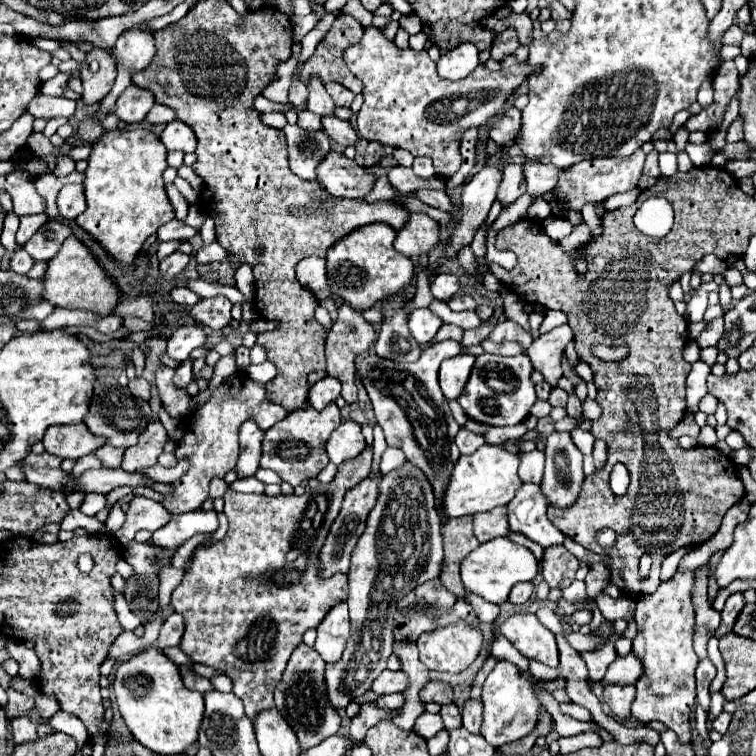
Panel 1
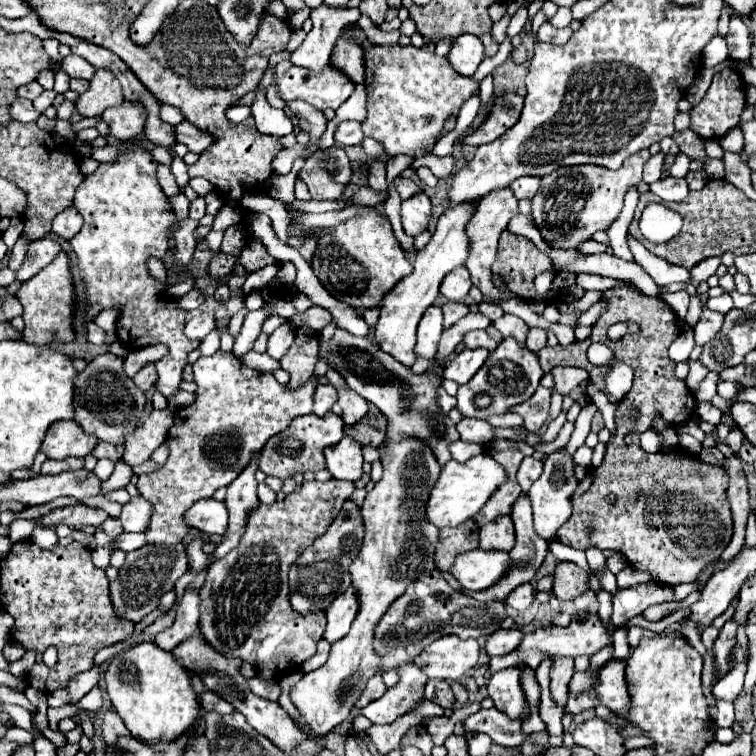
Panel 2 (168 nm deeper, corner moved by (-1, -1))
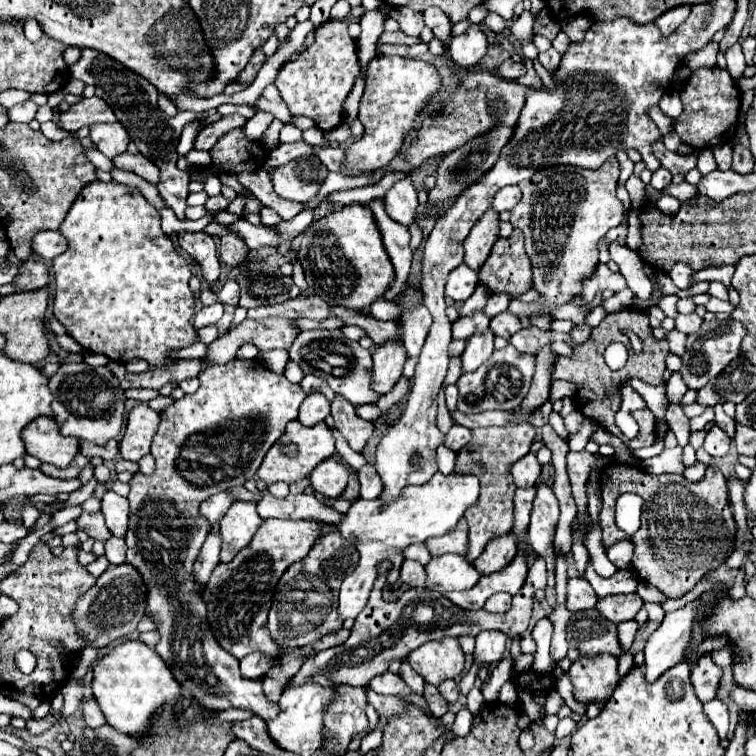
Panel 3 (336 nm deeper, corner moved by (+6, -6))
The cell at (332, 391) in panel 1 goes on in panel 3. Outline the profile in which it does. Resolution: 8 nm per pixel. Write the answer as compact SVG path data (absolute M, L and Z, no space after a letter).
M311 393L305 397L305 401L301 403L299 409L299 421L307 427L317 425L319 421L323 421L329 415L329 401L325 399L325 395L321 393Z

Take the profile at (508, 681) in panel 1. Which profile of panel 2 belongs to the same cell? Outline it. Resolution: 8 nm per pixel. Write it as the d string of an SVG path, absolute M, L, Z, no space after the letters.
M506 668L488 680L488 696L494 700L498 710L504 710L510 718L522 718L524 698L522 688L518 686L518 668Z

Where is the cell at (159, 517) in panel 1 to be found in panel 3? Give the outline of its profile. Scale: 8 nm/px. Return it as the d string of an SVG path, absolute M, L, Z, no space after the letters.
M107 491L101 499L101 511L107 527L115 537L123 537L129 527L129 501L115 491Z

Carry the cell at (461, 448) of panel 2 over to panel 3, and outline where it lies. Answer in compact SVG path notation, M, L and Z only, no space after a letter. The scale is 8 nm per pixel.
M441 445L439 449L437 449L437 463L439 463L439 471L441 473L453 473L453 469L455 469L455 459L457 459L457 453L455 451L451 451L451 449L447 449L445 445Z

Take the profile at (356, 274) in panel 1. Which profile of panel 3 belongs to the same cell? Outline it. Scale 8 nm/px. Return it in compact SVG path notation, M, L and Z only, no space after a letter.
M361 203L345 205L343 209L321 217L309 229L305 229L305 233L301 235L301 245L299 245L297 257L305 271L305 279L307 279L309 287L323 301L327 301L329 305L345 305L353 311L365 311L373 301L381 299L385 295L385 291L389 291L389 287L393 283L393 275L395 275L391 259L385 253L385 247L381 243L381 233L377 231L373 213L367 205L361 205Z

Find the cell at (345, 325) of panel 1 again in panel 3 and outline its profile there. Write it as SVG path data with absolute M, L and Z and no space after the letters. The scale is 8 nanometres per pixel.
M335 395L331 403L331 415L335 419L335 429L347 439L349 447L361 453L373 433L373 423L361 419L355 411L355 405L351 405L343 395Z

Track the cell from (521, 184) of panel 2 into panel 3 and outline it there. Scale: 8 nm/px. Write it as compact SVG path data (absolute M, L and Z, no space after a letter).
M509 185L509 187L503 187L495 195L493 209L495 211L511 211L519 201L521 201L521 189L519 189L519 185Z

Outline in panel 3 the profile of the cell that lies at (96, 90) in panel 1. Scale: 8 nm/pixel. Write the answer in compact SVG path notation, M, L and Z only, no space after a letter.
M83 97L79 103L71 105L69 111L61 113L59 117L59 127L67 131L77 131L85 125L93 123L113 123L117 117L113 115L113 109L101 99L101 97Z

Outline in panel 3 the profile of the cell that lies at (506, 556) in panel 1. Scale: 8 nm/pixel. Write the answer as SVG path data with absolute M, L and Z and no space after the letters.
M461 555L433 557L427 571L427 587L435 591L467 591L481 577L479 571Z

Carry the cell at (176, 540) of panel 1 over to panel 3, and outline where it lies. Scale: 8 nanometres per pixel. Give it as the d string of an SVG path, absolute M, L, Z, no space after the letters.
M217 493L217 495L213 495L201 503L199 513L203 519L207 519L211 525L215 525L223 519L223 515L227 513L231 503L233 503L233 497L229 497L227 493Z

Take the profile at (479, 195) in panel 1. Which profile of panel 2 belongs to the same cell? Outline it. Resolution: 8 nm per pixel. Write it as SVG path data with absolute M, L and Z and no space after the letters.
M460 204L454 210L446 210L436 226L436 232L432 234L430 242L416 252L412 266L414 270L400 280L382 300L380 306L380 318L376 324L376 340L378 346L394 356L400 364L412 366L414 364L414 344L416 344L416 326L428 306L432 306L438 298L438 288L442 284L442 278L456 266L464 264L468 258L468 236L464 234L464 226L472 218L472 206Z

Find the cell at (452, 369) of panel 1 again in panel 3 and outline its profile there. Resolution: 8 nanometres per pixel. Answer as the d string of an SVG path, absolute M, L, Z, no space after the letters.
M485 331L485 333L477 333L473 337L469 337L467 347L461 355L461 371L469 373L475 371L481 363L485 363L491 353L493 353L493 333Z

